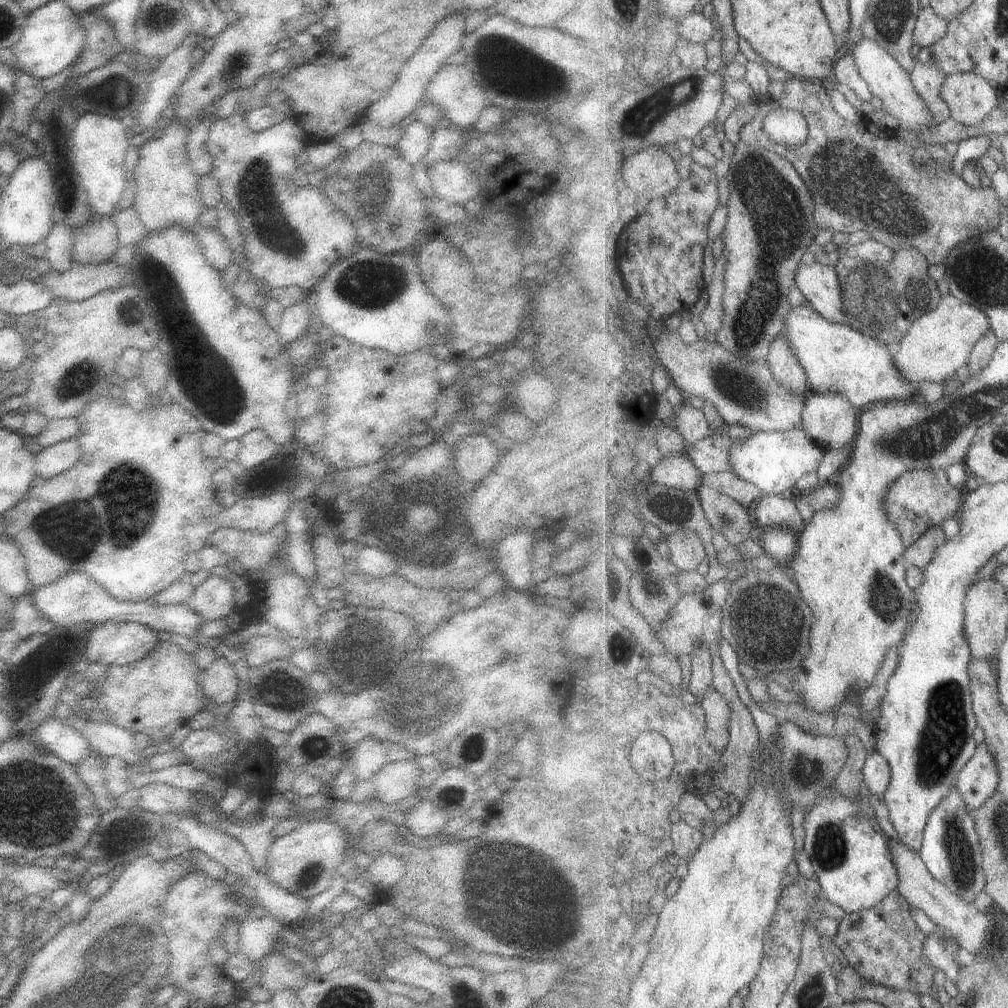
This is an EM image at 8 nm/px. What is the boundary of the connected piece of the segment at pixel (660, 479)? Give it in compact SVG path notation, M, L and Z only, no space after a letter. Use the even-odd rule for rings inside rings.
M685 454L669 455L650 470L655 483L693 492L702 485L701 470Z

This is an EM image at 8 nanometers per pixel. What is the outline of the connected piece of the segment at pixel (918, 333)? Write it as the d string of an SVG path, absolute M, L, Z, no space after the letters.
M949 293L940 305L915 321L909 334L899 342L893 358L901 374L918 386L923 381L945 381L967 365L977 342L992 331L989 316L984 311Z

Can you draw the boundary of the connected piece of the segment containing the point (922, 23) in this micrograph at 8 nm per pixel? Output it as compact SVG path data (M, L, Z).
M930 6L923 7L917 15L914 44L923 48L939 42L943 35L947 34L949 23L949 20L939 18Z

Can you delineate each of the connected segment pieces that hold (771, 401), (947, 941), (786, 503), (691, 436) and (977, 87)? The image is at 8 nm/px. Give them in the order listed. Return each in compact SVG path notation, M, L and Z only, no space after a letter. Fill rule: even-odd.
M676 331L669 332L669 334L657 333L653 336L653 339L656 354L661 359L663 366L669 371L673 384L685 396L696 396L703 401L710 402L724 419L725 426L730 424L746 426L751 429L751 433L763 431L787 432L798 429L804 421L806 398L803 397L803 394L793 394L793 390L789 390L789 386L781 386L777 382L777 378L773 378L772 367L769 366L768 358L755 362L746 361L745 358L738 358L725 346L717 344L716 341L708 342L703 337L687 344L683 342Z
M938 927L935 932L928 933L925 941L925 958L929 966L941 970L949 980L959 980L960 966L955 961L955 954L960 948L957 938L945 928Z
M765 495L754 510L760 529L766 526L785 526L797 534L805 530L805 521L801 518L795 500L782 495Z
M686 401L676 409L672 426L679 430L688 446L701 442L714 431L709 429L709 422L707 422L707 418L703 414L703 409L697 410Z
M960 72L947 76L941 98L950 108L950 117L962 125L977 125L999 106L1000 90L977 73Z

